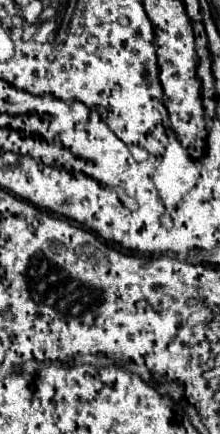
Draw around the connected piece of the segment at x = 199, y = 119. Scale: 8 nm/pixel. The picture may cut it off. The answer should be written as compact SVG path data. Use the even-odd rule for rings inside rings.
M179 21L179 41L165 39L163 31L155 29L157 41L157 61L159 61L159 79L165 91L165 105L171 119L171 129L175 131L179 143L187 149L191 159L203 155L203 105L201 105L201 81L197 77L197 53L195 37L189 21Z

